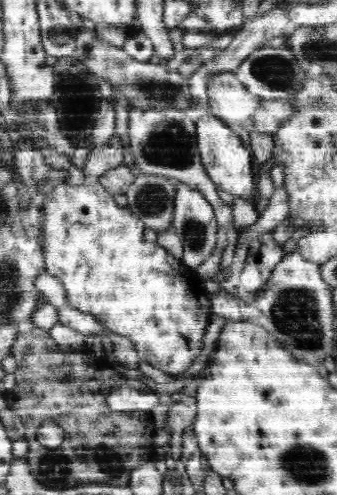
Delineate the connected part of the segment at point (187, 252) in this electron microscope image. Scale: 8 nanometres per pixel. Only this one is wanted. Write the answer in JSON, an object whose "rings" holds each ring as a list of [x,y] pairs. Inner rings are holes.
{"rings":[[[179,182],[175,184],[176,195],[174,199],[174,221],[172,227],[183,246],[183,263],[192,270],[203,265],[215,251],[217,245],[217,221],[211,204],[206,197],[191,186]]]}

